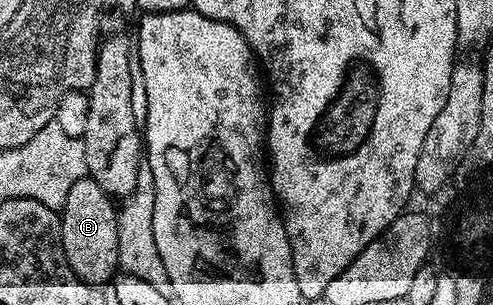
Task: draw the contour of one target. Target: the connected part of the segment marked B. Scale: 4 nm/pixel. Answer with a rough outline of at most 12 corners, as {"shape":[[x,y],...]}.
{"shape":[[73,183],[59,230],[71,272],[102,286],[119,269],[116,202]]}

